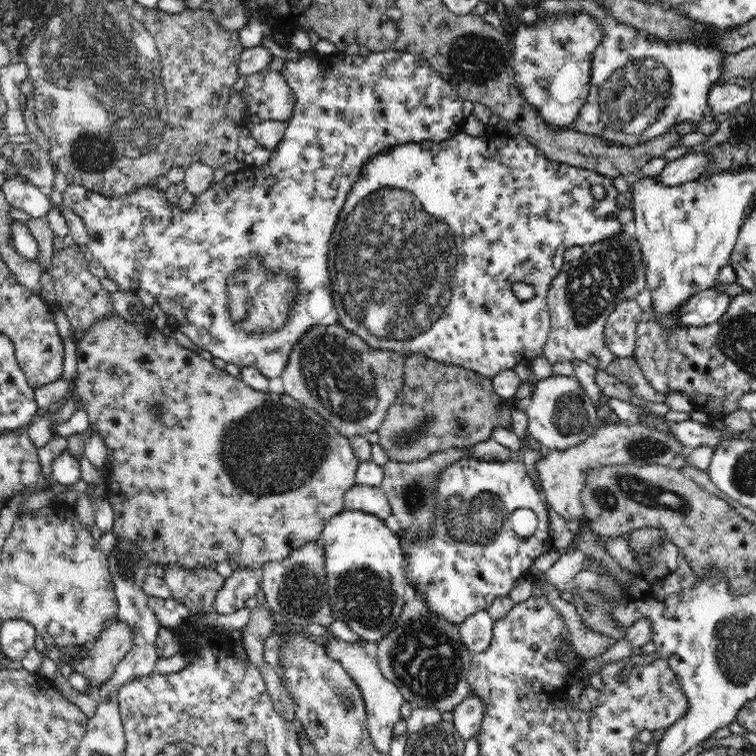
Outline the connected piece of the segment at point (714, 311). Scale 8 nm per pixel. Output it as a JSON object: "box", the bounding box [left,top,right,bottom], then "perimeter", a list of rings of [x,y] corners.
{"box":[677,288,732,327],"perimeter":[[[714,288],[696,293],[680,307],[677,323],[682,327],[700,327],[718,322],[728,308],[731,298],[732,296]]]}

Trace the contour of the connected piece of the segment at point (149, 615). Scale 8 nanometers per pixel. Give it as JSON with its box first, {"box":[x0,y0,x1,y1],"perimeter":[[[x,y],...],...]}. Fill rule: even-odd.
{"box":[96,539,162,700],"perimeter":[[[118,539],[107,559],[118,607],[116,612],[117,620],[128,623],[133,629],[133,646],[130,652],[125,655],[125,658],[116,666],[114,674],[109,676],[110,680],[98,688],[96,692],[98,700],[114,697],[133,678],[155,673],[156,662],[159,658],[155,642],[158,632],[162,628],[156,615],[148,606],[149,596],[142,589],[146,575],[151,573],[148,568],[150,561],[144,557],[144,551],[138,545],[134,545],[134,543],[126,541],[126,539]]]}

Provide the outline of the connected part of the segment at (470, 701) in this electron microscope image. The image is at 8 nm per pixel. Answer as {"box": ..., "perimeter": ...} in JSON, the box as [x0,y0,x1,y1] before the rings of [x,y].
{"box":[453,690,483,741],"perimeter":[[[469,690],[467,698],[453,710],[453,723],[457,733],[461,735],[464,741],[470,740],[476,736],[481,727],[481,718],[483,717],[483,704],[478,695]]]}

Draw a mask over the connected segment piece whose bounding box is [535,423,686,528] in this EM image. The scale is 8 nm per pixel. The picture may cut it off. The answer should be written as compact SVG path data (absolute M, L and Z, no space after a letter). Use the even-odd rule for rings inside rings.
M629 423L606 425L596 428L584 442L564 450L547 450L536 460L537 477L546 496L546 504L550 510L560 513L574 528L576 520L583 521L584 507L580 492L586 484L586 470L614 466L614 464L628 464L644 466L657 464L666 466L673 458L686 449L686 446L671 432L658 432L642 423L631 426Z

